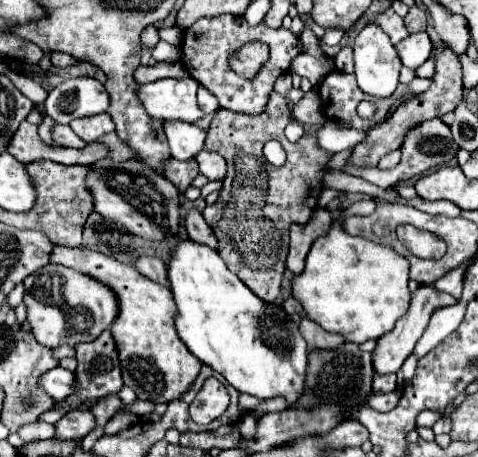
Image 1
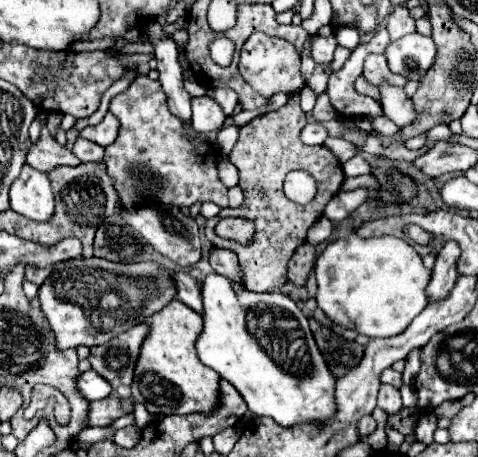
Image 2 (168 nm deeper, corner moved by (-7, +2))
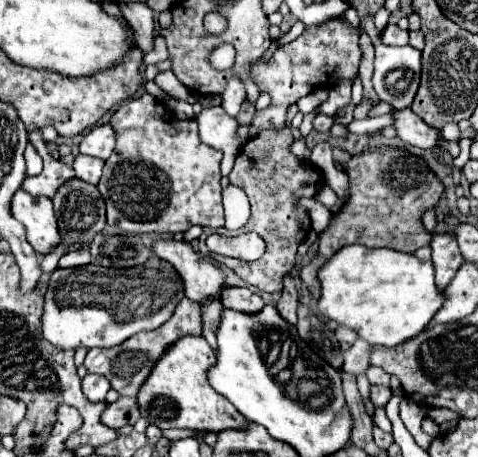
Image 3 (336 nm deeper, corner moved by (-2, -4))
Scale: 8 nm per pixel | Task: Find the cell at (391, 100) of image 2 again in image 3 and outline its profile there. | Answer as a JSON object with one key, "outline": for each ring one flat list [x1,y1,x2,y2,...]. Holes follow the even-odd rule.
{"outline":[[411,108,395,112,395,130,397,136,417,148,423,150,433,150,437,148,437,140,439,140,439,130,437,128,429,128,421,118,417,118]]}

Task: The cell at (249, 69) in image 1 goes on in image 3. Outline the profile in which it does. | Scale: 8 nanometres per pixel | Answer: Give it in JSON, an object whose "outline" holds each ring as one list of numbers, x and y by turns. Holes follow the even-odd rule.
{"outline":[[331,18,319,26,307,26,299,38,277,48,269,62,255,62,251,66,253,80,257,82,261,92,267,92,271,96,273,102,265,110,255,112,249,124,249,138,255,138,261,130,269,128,283,130,289,106,309,92,325,86,331,88,341,80,353,82,361,64,361,56,363,52,359,48,359,28,353,28,343,18]]}

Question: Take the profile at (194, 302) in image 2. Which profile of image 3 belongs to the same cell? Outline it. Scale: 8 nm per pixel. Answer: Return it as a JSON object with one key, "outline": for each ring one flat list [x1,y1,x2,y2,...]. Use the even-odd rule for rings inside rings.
{"outline":[[211,300,209,304,201,306,201,310,203,310,203,338,209,342,213,350,217,350,215,330,219,328,219,314,223,312,223,304,217,300]]}

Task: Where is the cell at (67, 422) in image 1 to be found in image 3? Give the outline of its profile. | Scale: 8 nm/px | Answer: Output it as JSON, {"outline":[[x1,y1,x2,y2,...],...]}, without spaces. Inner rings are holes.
{"outline":[[121,396,117,402,109,404,101,416,101,420,109,428,121,428,127,424,135,424,139,418,141,418,141,414,139,414,137,398,127,398,127,396]]}

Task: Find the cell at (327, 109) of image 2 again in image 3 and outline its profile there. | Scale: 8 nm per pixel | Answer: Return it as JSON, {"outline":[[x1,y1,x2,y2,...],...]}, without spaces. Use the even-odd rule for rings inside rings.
{"outline":[[317,114,313,118,313,130,317,132,329,132,333,126,333,118,331,116,325,116,325,114]]}

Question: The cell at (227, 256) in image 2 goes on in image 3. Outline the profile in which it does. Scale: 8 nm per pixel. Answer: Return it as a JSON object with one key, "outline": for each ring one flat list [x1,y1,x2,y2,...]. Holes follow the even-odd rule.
{"outline":[[229,286,223,292,221,302,223,302,225,308,235,310,235,312,243,312,243,314,257,314,265,306,265,302,263,302,261,296,253,294,247,288,237,288,237,286]]}

